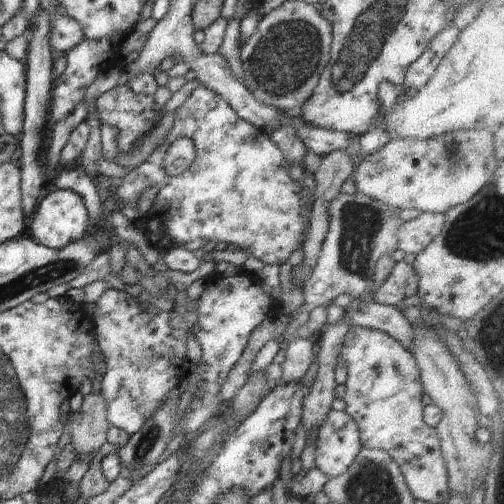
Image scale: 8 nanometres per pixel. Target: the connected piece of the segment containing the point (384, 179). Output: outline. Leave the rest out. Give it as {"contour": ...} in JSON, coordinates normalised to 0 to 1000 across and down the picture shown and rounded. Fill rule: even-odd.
{"contour":[[[927,258],[927,260],[901,260],[879,266],[871,272],[851,276],[782,276],[762,288],[752,300],[732,308],[726,315],[716,319],[708,331],[702,329],[696,355],[702,359],[708,379],[724,385],[742,397],[760,401],[762,405],[786,411],[790,417],[819,415],[837,417],[837,421],[853,419],[855,423],[877,423],[897,413],[929,401],[952,375],[968,365],[968,359],[982,345],[984,331],[988,329],[986,313],[980,310],[980,290],[976,290],[976,262],[972,258]]]}

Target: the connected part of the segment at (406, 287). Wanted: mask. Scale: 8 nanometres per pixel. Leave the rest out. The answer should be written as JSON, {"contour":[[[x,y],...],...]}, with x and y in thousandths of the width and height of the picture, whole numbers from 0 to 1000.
{"contour":[[[788,516],[768,558],[736,593],[738,607],[788,607],[802,591],[829,579],[829,546],[823,532],[802,516]]]}

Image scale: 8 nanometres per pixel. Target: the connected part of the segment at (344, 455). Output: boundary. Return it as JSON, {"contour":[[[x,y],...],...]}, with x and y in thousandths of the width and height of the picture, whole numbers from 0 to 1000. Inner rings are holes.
{"contour":[[[659,812],[627,865],[627,927],[647,944],[683,940],[718,893],[708,841],[687,815]]]}

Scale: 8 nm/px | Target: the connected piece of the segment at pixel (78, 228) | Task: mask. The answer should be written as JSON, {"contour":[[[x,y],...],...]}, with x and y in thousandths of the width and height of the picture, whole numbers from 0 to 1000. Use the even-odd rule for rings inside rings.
{"contour":[[[115,375],[99,381],[73,409],[65,425],[67,437],[52,458],[71,480],[99,492],[123,492],[139,478],[155,476],[183,450],[183,433],[175,427],[167,397],[159,387],[139,375]]]}

